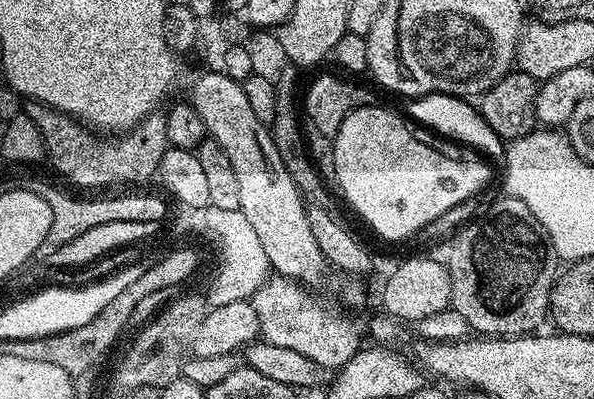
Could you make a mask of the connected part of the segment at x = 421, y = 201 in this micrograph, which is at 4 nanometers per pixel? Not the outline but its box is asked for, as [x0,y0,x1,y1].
[333,106,491,240]

